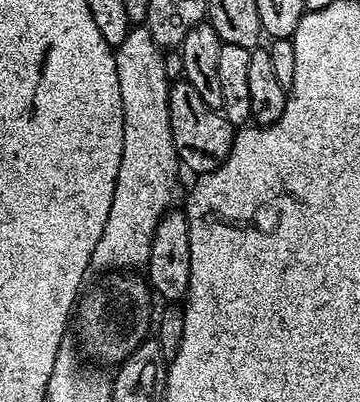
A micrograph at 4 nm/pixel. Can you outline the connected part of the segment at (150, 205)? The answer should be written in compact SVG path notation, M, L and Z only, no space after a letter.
M132 27L121 39L121 43L114 46L115 62L117 63L117 83L121 83L121 107L123 108L123 146L121 147L121 167L117 170L117 179L113 187L113 207L109 207L109 219L105 219L105 231L101 231L101 239L97 239L97 247L93 247L91 256L91 269L103 269L102 271L131 271L136 267L146 266L149 259L149 247L153 247L153 231L157 231L157 223L172 208L171 200L175 197L175 180L181 174L179 156L173 143L173 127L169 123L169 91L171 82L165 75L165 53L159 44L153 39L153 35L145 27Z

